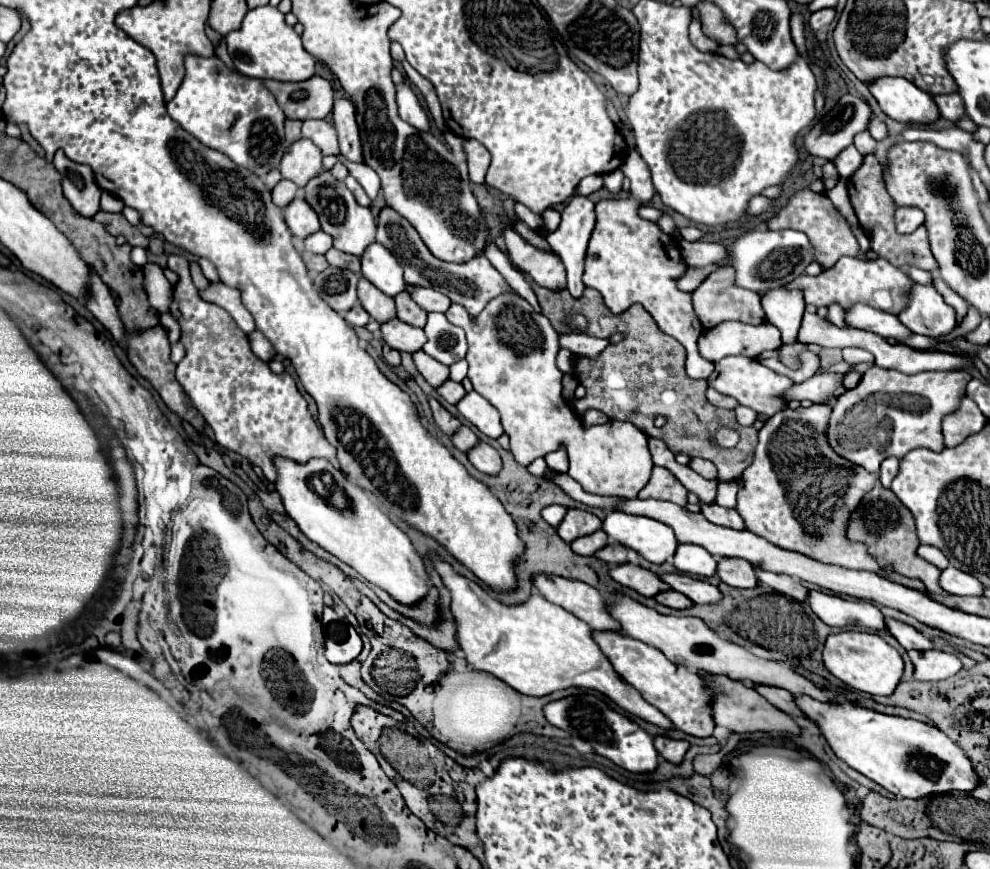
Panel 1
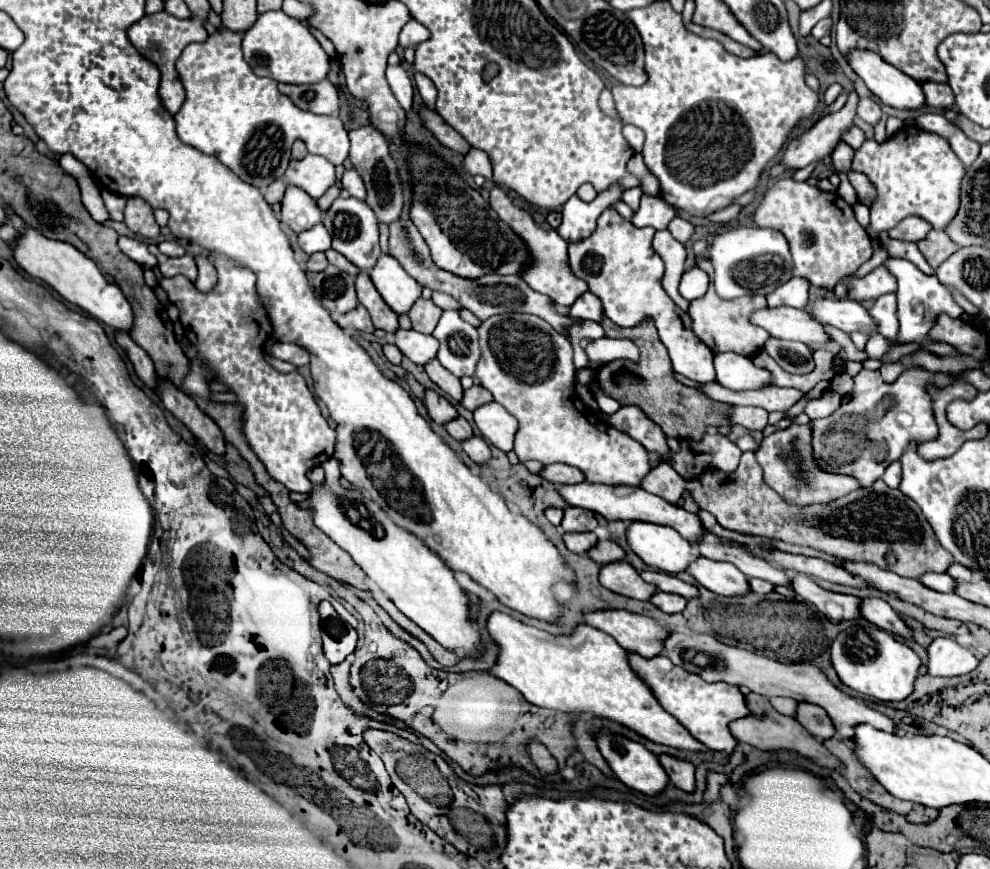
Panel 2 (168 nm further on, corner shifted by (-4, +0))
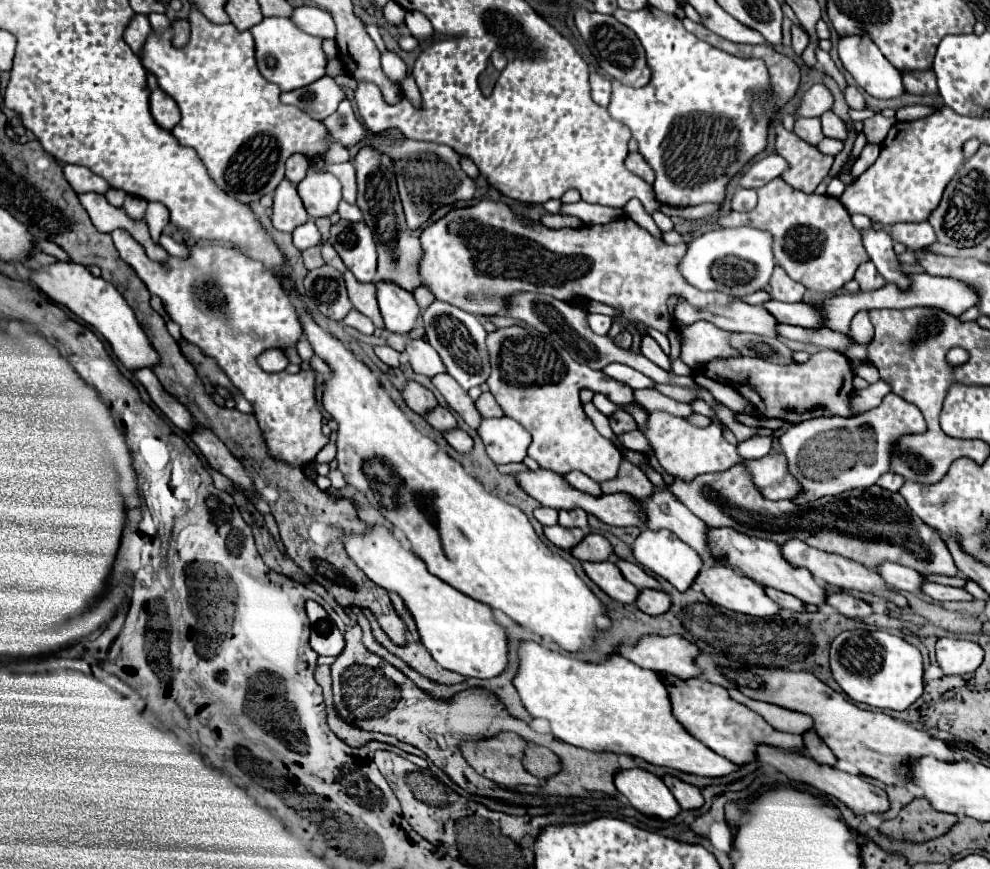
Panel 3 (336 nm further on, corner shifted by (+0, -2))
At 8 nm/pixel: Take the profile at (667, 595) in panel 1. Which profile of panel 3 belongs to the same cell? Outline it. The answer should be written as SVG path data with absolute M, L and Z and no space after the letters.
M641 589L637 595L637 607L647 615L661 615L671 607L669 595L655 589Z

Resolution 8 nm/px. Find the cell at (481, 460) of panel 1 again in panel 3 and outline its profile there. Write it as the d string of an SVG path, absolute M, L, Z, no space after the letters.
M463 429L443 431L443 437L445 437L445 441L447 441L453 449L457 449L457 451L461 451L461 453L467 453L467 451L473 449L473 439L471 439Z

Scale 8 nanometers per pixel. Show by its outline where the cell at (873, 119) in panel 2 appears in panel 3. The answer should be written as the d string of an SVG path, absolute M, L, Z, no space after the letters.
M847 85L847 89L843 91L845 95L845 101L851 109L865 109L865 101L863 101L863 95L857 91L857 87L853 85Z

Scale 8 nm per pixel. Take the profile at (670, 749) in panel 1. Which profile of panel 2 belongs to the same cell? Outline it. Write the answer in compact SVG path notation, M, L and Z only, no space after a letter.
M659 755L661 765L665 767L669 779L673 785L677 785L683 791L693 791L695 789L695 767L685 761L685 759L677 759L673 755Z

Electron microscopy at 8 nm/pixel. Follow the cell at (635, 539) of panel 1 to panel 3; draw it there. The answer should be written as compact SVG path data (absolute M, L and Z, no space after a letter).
M643 529L641 535L633 543L633 555L635 555L639 565L643 565L645 569L649 569L655 575L663 577L665 581L669 581L681 593L691 587L691 583L695 581L695 577L699 575L699 571L703 567L703 559L699 557L699 553L695 553L689 545L679 541L671 531Z

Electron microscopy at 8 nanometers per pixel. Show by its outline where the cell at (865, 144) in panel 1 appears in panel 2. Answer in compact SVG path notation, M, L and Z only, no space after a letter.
M851 127L845 135L843 135L843 141L849 143L853 149L859 149L865 141L865 133L859 129L859 127Z

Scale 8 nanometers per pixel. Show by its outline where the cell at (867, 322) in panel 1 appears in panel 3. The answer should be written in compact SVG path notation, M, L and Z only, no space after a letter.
M765 301L763 307L779 321L779 323L789 323L789 325L799 325L799 327L819 327L821 325L821 313L807 305L807 303L783 303L783 301Z

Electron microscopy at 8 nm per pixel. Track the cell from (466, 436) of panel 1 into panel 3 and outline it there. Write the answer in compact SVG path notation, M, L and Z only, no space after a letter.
M433 407L431 411L427 411L427 415L423 415L423 419L431 427L435 427L437 431L447 431L447 429L455 429L457 427L457 421L451 415L451 411L443 409L443 407Z

